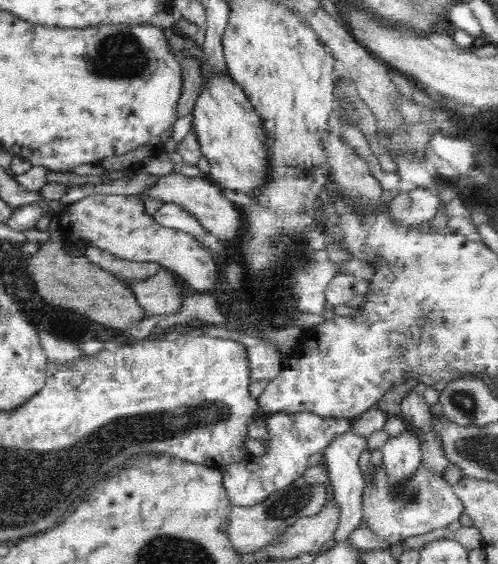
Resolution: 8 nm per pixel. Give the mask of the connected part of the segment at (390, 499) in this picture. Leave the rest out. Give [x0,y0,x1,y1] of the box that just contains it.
[362,464,464,544]

